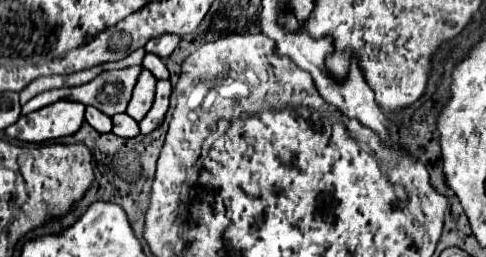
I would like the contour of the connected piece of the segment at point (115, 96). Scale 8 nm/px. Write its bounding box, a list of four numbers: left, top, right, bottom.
[22,65,140,117]

